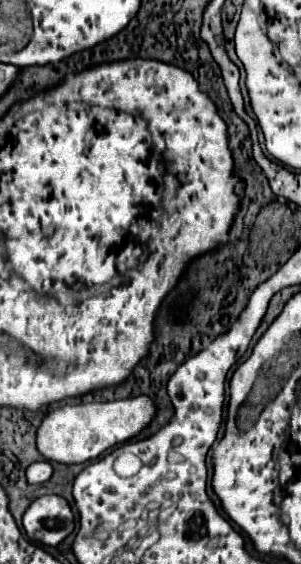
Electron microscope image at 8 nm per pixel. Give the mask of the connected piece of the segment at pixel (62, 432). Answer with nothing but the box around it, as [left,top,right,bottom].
[36,396,156,464]

